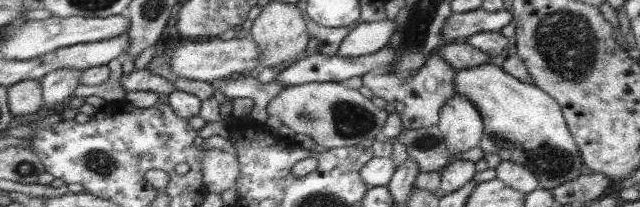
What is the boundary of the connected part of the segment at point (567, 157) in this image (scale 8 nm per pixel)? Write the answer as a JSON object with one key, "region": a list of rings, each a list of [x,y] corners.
{"region":[[[481,64],[459,69],[453,76],[453,92],[473,103],[483,123],[477,147],[485,154],[497,154],[533,172],[540,187],[554,189],[577,178],[583,161],[563,119],[561,107],[533,83],[521,82],[505,73],[497,64]]]}

